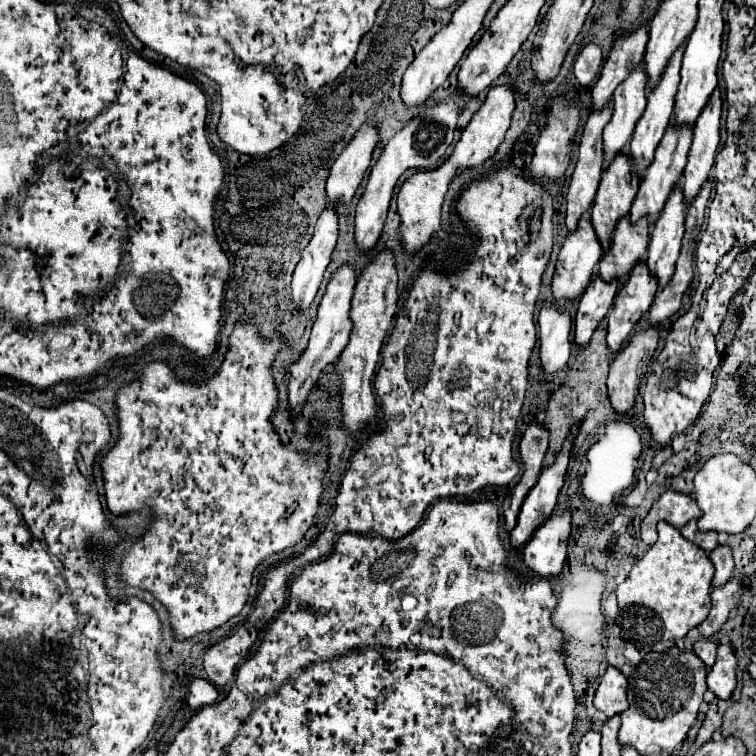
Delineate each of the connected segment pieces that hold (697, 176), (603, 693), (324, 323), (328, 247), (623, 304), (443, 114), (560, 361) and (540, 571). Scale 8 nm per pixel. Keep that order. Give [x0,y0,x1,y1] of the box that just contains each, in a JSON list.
[[683,89,721,207],[595,667,627,717],[289,265,355,417],[291,205,337,311],[607,263,657,353],[355,93,465,253],[539,301,571,371],[523,513,571,577]]

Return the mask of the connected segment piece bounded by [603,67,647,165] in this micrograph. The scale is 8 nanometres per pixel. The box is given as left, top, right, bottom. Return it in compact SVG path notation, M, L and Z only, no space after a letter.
M633 69L633 73L615 89L613 95L613 117L603 129L603 151L605 165L611 165L619 153L627 151L631 133L643 115L647 105L647 75L645 71Z

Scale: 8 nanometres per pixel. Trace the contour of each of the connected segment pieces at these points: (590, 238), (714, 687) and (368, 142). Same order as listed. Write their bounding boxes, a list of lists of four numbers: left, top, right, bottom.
[[553,213,601,303],[707,645,737,699],[327,125,377,205]]

